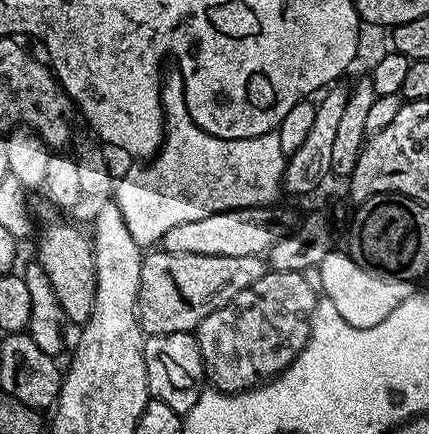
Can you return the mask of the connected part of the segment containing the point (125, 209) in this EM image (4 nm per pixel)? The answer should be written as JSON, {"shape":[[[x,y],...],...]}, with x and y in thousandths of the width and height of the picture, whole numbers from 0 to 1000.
{"shape":[[[408,154],[378,171],[371,240],[380,244],[380,332],[350,376],[308,378],[315,382],[287,410],[275,410],[263,438],[263,461],[282,477],[282,495],[291,495],[291,523],[301,523],[301,541],[310,541],[324,567],[368,567],[385,532],[448,505],[478,505],[478,495],[506,495],[515,486],[641,472],[648,465],[664,387],[664,355],[648,304],[580,320],[515,320],[487,311],[441,265],[427,177]]]}

